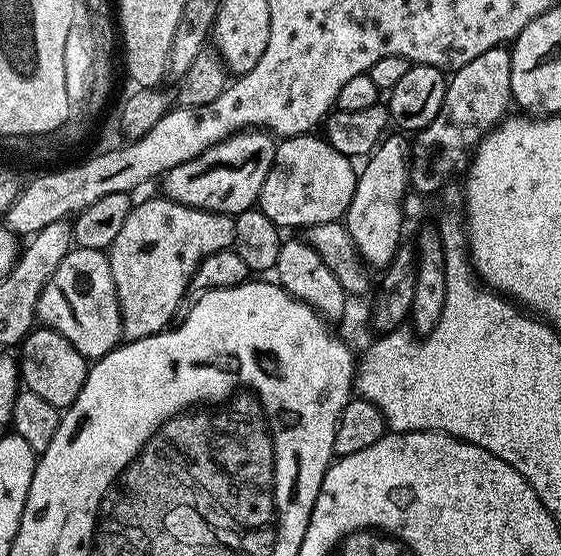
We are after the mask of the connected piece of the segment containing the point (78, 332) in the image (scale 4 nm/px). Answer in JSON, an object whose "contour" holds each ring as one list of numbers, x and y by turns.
{"contour":[[73,247,44,283,36,300,36,319,43,327,62,334,62,338,89,361,95,362,117,347,122,340,122,318,107,255,98,250]]}

